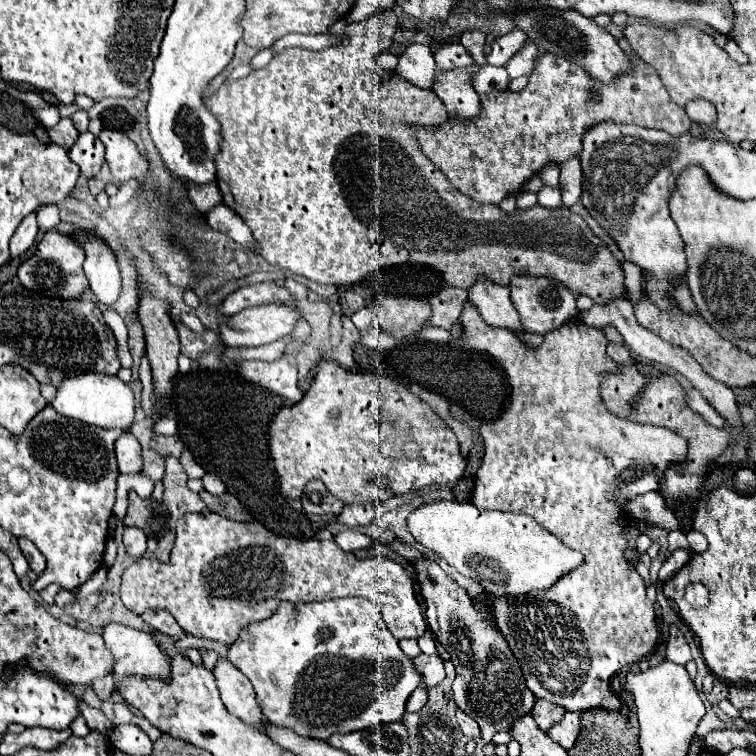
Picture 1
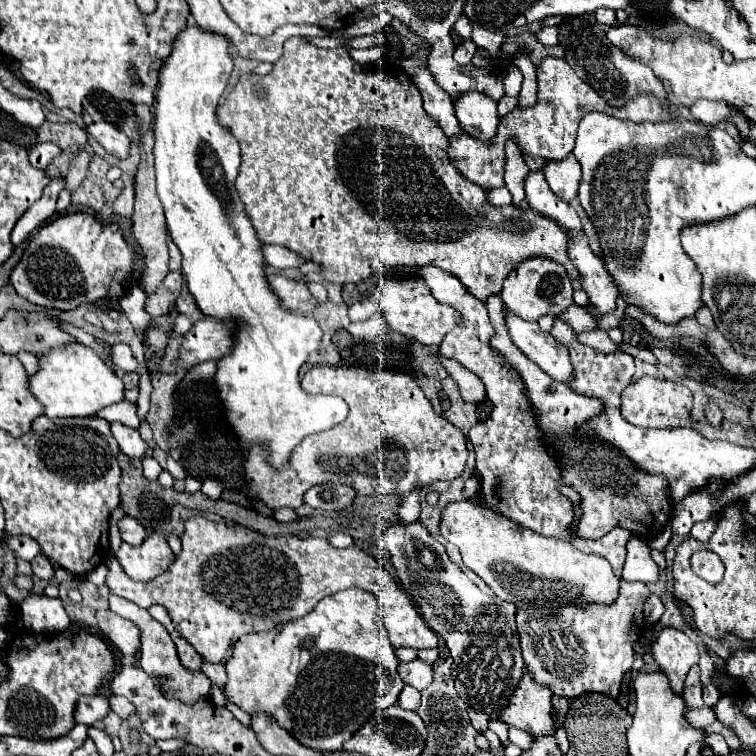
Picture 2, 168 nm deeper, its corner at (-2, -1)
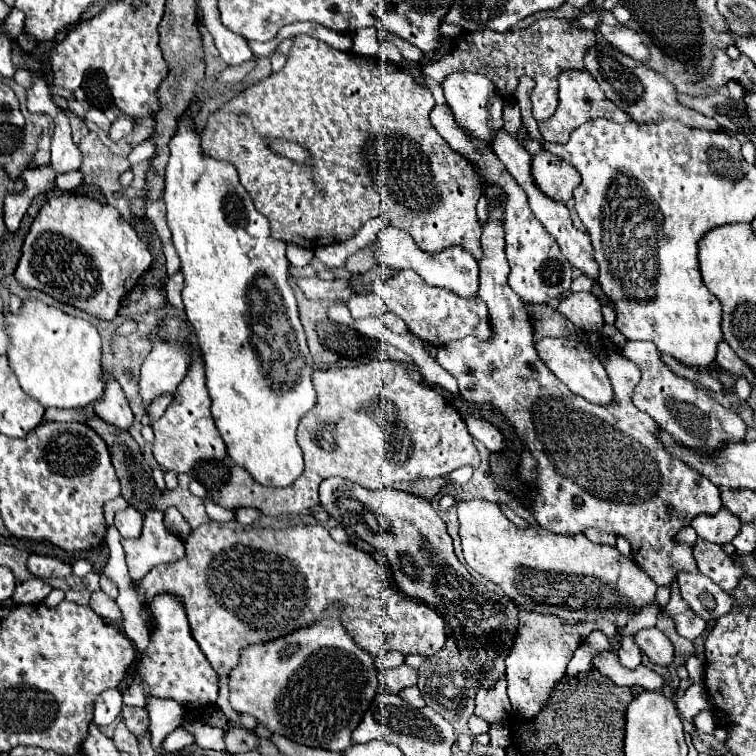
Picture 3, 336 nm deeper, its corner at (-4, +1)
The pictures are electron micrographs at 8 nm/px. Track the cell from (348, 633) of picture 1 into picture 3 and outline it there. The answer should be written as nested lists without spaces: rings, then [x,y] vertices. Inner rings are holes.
[[[328,607],[324,619],[294,631],[282,639],[250,645],[242,651],[238,667],[230,673],[230,705],[236,713],[248,713],[258,719],[260,725],[308,747],[320,747],[328,751],[344,751],[352,745],[352,731],[362,721],[372,699],[382,691],[382,675],[376,669],[374,657],[362,651],[340,625],[340,611]]]

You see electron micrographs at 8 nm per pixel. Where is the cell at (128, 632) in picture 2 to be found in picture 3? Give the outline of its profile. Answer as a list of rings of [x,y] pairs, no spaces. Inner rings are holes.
[[[94,591],[90,595],[90,607],[106,621],[110,623],[120,623],[122,621],[122,615],[120,615],[120,609],[116,605],[116,601],[112,601],[108,595],[104,595],[104,591]]]

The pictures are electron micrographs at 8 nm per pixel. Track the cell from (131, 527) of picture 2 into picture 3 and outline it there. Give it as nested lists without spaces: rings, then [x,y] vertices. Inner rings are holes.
[[[126,507],[122,511],[116,511],[114,525],[122,537],[136,539],[142,531],[142,513],[138,513],[134,507]]]

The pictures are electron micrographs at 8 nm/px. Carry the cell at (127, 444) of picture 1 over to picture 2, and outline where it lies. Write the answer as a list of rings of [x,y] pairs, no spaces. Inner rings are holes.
[[[112,423],[110,429],[112,429],[112,433],[120,445],[120,451],[126,457],[130,457],[130,459],[142,459],[144,457],[148,445],[144,443],[144,439],[140,437],[140,433],[136,429],[130,429],[122,423]]]

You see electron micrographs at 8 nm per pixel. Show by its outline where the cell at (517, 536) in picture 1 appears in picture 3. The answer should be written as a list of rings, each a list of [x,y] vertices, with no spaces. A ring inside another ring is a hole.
[[[486,499],[460,501],[456,509],[466,563],[496,583],[520,609],[550,613],[566,621],[608,619],[624,627],[630,615],[654,601],[656,583],[614,545],[592,543],[582,533],[556,535],[538,525],[518,529],[496,503]]]

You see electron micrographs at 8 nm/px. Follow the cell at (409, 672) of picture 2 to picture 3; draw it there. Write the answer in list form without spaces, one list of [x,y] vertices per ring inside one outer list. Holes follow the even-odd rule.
[[[406,663],[396,667],[396,669],[388,669],[384,671],[382,675],[382,687],[390,693],[398,693],[400,689],[404,687],[412,687],[417,684],[418,680],[418,671],[408,667]]]

